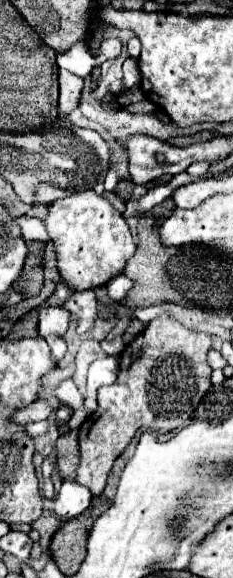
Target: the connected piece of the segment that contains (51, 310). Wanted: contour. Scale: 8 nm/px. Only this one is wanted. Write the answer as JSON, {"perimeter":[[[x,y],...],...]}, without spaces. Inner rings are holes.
{"perimeter":[[[40,307],[38,311],[38,333],[46,335],[64,335],[68,329],[70,313],[64,307]]]}

